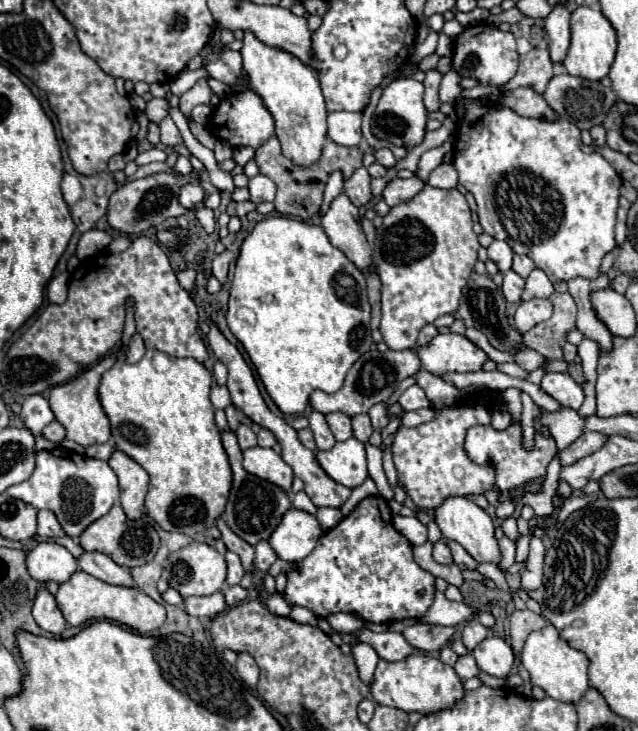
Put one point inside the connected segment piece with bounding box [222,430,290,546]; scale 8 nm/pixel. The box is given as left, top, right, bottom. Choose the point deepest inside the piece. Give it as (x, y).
(255, 507)

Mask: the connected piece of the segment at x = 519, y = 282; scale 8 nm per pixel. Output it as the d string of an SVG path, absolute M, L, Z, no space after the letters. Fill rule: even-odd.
M508 270L504 274L504 284L502 284L502 292L504 298L508 302L520 302L520 294L524 290L524 278L518 276L514 270Z

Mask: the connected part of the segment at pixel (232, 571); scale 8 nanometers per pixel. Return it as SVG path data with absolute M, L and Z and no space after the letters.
M226 552L226 562L228 562L228 576L226 576L226 584L230 584L230 586L234 586L234 584L240 584L240 580L242 580L242 574L246 574L244 572L244 568L242 568L242 564L240 564L240 558L234 554L234 552Z

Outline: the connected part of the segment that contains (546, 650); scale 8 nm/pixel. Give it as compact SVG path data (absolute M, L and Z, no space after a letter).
M552 624L544 626L542 630L530 632L528 640L524 642L522 654L520 654L522 666L530 672L530 680L534 686L540 686L550 698L556 698L560 702L578 702L584 692L588 690L588 658L570 648L562 638L560 630Z

